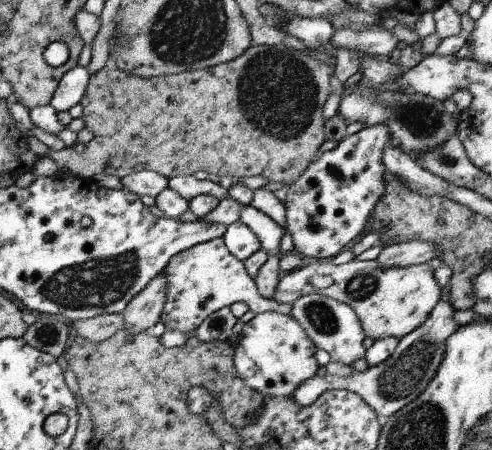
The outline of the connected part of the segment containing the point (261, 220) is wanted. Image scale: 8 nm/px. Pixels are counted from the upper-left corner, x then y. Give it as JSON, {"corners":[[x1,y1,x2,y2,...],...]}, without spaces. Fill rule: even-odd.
{"corners":[[250,204,241,205,239,210,239,222,242,222,251,229,251,232,257,236,261,250,265,251,266,256,280,256,279,239,284,234,284,229,277,226,269,216,259,212]]}

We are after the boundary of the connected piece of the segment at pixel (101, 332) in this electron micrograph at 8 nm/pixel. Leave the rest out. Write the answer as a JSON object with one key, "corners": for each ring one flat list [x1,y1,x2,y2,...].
{"corners":[[103,313,88,319,77,319,71,322,77,334,91,343,101,342,123,329,121,313]]}

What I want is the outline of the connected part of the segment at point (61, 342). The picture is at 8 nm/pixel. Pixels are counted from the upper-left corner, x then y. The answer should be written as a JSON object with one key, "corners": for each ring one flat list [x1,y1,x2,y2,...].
{"corners":[[38,313,35,317,33,324,27,325,21,337,29,346,57,358,63,354,69,338,68,323,50,314]]}

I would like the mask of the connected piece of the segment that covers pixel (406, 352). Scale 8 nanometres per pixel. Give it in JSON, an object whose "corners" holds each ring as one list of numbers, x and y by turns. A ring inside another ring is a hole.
{"corners":[[439,300,423,324,419,324,409,334,399,338,395,350,391,352,391,356,387,360,383,360,377,366,370,366,363,372,353,371,346,377,315,374,295,388,292,394,293,400,299,406,307,406,311,402,315,402,317,396,323,391,349,390,349,392,358,394,365,401,365,404,368,404,369,408,375,411,381,421,389,418,410,400,417,398,427,388,427,384,433,380,435,372,443,360,445,340,459,328,459,324,452,318,455,311,447,301]]}

